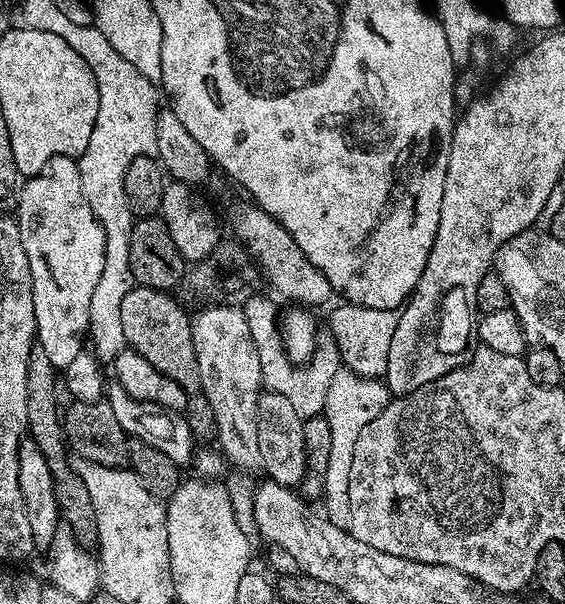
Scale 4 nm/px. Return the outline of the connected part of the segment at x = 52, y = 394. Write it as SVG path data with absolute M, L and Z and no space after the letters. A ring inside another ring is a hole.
M36 346L28 358L28 422L26 423L28 436L36 442L36 446L40 446L44 458L48 458L48 466L54 475L58 508L65 527L69 528L83 545L90 546L95 543L98 527L94 521L92 500L88 498L88 490L72 464L66 461L68 445L60 408L58 412L58 388L60 392L59 373L52 366L48 354L44 354L44 350Z

